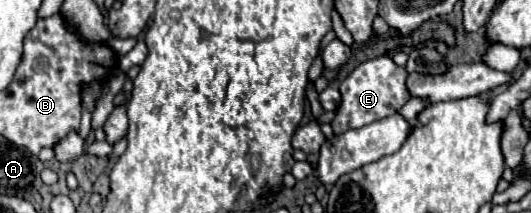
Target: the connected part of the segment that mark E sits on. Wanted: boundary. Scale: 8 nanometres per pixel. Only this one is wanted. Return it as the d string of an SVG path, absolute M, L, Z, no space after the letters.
M381 55L375 59L363 61L359 67L355 67L345 77L345 81L339 85L341 101L339 101L335 119L331 121L333 133L341 135L349 129L359 129L359 127L365 127L373 121L379 121L379 119L385 119L393 113L397 113L411 99L411 93L405 85L407 77L409 77L407 69L395 65L389 55Z

